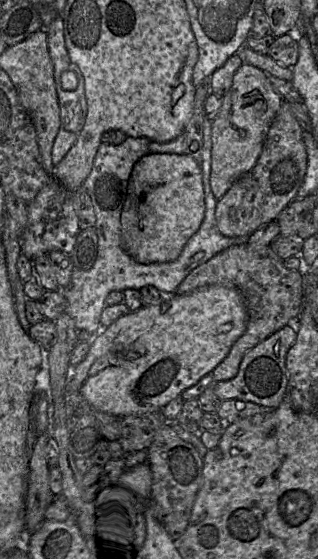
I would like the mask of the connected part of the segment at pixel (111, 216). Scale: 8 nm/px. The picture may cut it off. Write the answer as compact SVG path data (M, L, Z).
M205 115L203 136L210 138L210 171L209 182L203 182L205 198L205 215L198 231L185 244L179 257L171 262L143 264L134 260L125 250L121 235L121 212L126 199L127 185L135 163L149 152L150 140L145 137L127 137L119 144L99 145L94 157L90 173L83 181L82 188L88 194L94 209L96 221L95 229L98 236L98 252L93 266L87 270L73 269L71 283L63 288L67 301L65 313L73 320L78 330L91 333L102 326L100 317L106 306L106 296L114 290L140 290L144 286L154 286L162 292L176 292L179 284L196 267L206 263L219 252L248 242L250 235L240 237L225 237L217 227L215 198L210 184L212 163L212 121Z

